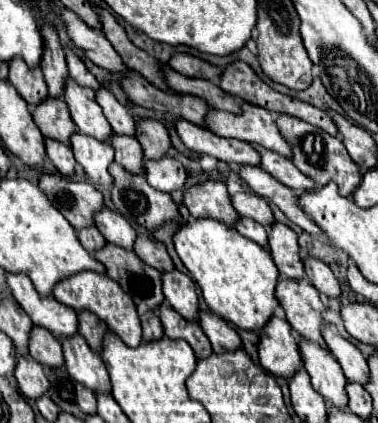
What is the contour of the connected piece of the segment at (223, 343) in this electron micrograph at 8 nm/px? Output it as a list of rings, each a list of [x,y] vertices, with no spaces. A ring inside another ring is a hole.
[[[200,312],[200,326],[202,326],[204,334],[208,336],[208,340],[212,342],[212,350],[216,354],[224,354],[224,352],[242,348],[242,340],[240,340],[238,332],[234,328],[230,328],[220,316]]]

